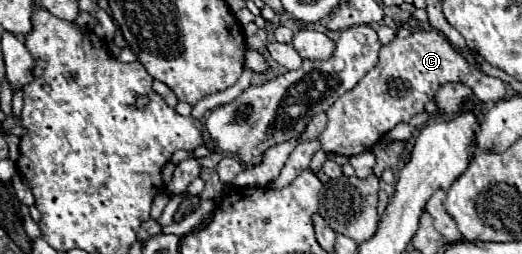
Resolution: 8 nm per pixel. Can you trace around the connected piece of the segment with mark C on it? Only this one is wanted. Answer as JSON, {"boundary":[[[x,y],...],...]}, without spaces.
{"boundary":[[[417,30],[407,38],[393,38],[379,52],[379,62],[371,68],[355,88],[339,96],[335,104],[327,110],[327,128],[317,140],[309,140],[305,144],[297,144],[297,148],[289,154],[285,168],[269,184],[269,188],[283,188],[293,182],[293,178],[309,168],[313,152],[319,148],[325,152],[335,152],[343,156],[355,156],[365,150],[371,150],[377,140],[383,138],[395,124],[409,122],[415,114],[423,112],[425,104],[433,100],[437,88],[445,82],[461,82],[469,86],[481,102],[497,102],[505,96],[505,86],[499,78],[485,76],[477,70],[475,64],[467,62],[461,52],[457,52],[449,40],[435,30]]]}

